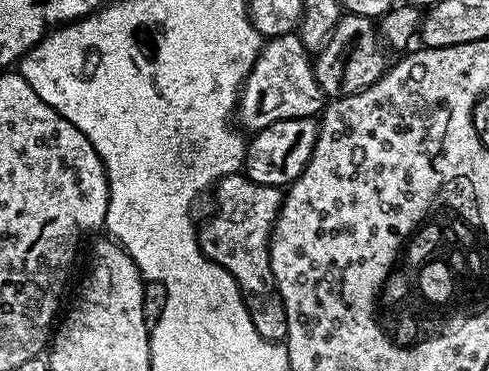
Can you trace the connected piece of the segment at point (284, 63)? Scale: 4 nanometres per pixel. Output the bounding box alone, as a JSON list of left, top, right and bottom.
[232,30,324,134]

